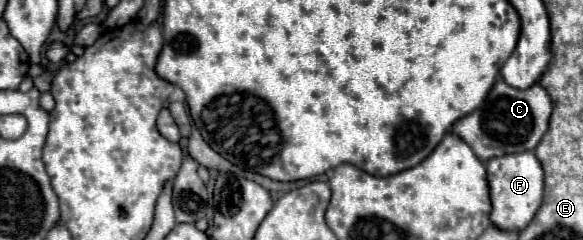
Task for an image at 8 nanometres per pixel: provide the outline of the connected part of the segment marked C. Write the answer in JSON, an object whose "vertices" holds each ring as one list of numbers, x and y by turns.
{"vertices":[[498,79,482,103,484,107,472,111,470,115,456,121,452,131,460,135,476,153,478,159,488,161,492,157,502,157,506,153,532,151,548,129,548,119,552,113,552,101,546,89,534,83,528,89,510,87,504,79]]}

